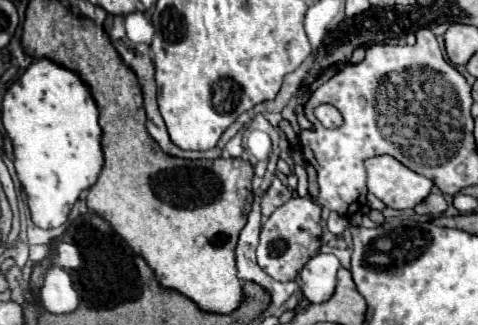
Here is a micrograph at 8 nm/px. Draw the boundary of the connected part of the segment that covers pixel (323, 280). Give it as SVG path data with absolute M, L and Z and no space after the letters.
M318 252L316 256L312 256L300 272L300 278L302 278L300 288L304 298L314 304L330 300L336 288L338 268L340 268L340 262L334 254Z

